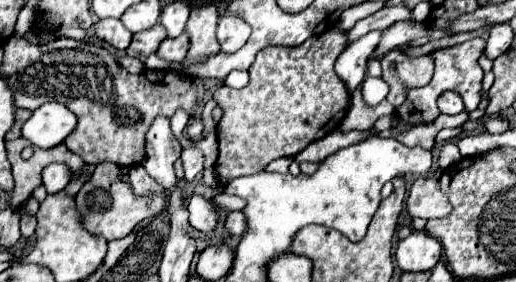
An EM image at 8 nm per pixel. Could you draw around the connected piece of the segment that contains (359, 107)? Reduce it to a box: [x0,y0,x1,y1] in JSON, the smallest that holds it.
[339,88,395,132]

